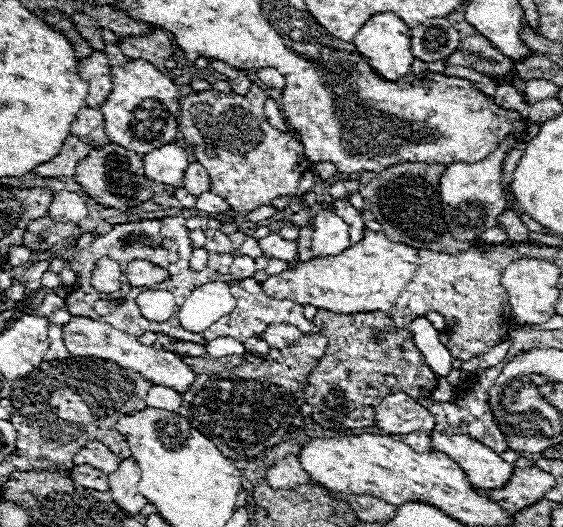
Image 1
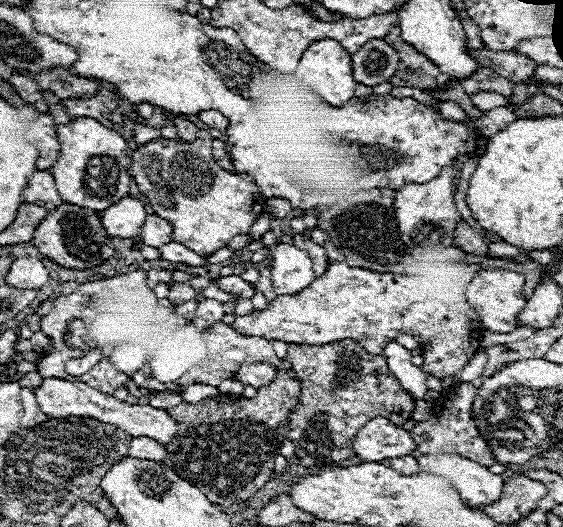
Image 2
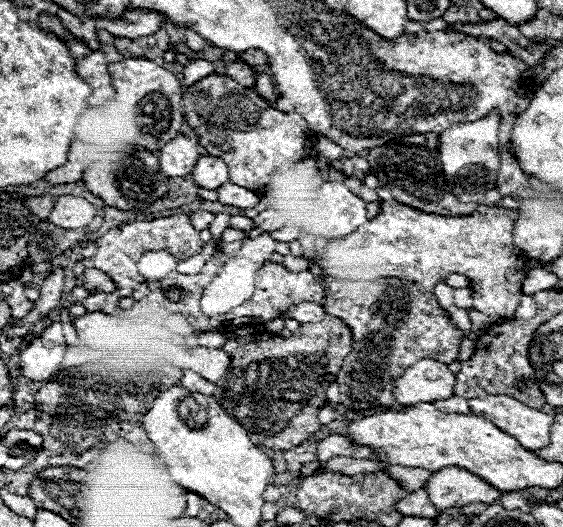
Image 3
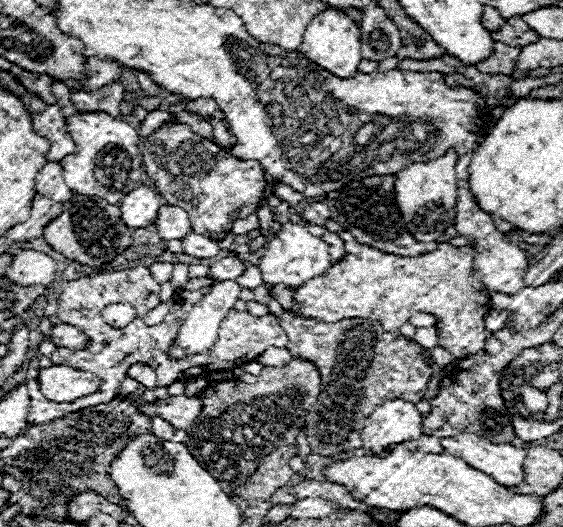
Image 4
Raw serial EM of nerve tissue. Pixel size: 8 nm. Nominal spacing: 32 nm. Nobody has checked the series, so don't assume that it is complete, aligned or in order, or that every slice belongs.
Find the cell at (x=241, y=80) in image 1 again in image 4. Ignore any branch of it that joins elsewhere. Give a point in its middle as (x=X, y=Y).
(x=200, y=125)

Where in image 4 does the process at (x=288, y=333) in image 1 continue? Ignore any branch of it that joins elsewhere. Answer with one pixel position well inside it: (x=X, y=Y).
(x=275, y=357)

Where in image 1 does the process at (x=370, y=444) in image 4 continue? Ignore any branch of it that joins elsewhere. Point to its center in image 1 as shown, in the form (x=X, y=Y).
(x=398, y=415)

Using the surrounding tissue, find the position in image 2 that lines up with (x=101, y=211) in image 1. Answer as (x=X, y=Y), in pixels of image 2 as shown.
(x=62, y=271)

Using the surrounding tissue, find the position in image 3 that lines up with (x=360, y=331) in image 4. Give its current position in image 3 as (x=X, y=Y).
(x=395, y=291)

